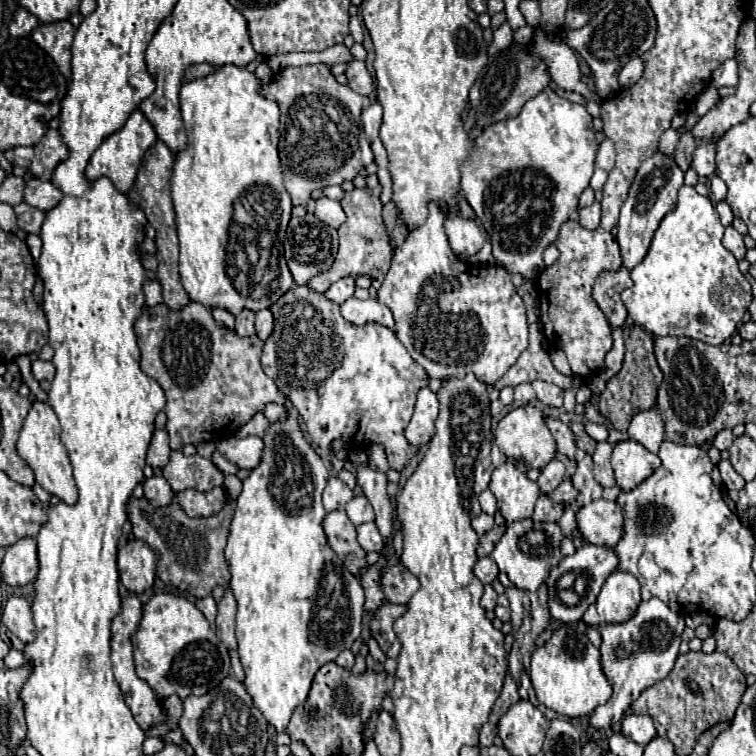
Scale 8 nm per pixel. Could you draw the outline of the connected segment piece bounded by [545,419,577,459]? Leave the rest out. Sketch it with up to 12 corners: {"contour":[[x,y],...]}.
{"contour":[[545,419],[557,451],[575,459],[571,429],[559,419]]}

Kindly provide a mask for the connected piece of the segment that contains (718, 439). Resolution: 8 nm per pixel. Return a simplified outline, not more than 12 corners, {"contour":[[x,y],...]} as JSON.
{"contour":[[723,429],[715,435],[713,445],[719,451],[731,447],[733,433]]}

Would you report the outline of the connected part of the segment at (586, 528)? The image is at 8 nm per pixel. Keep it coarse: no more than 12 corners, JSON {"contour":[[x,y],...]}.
{"contour":[[597,499],[583,505],[577,531],[593,545],[615,547],[621,509]]}

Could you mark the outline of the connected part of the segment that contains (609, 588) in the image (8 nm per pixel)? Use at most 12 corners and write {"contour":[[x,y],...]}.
{"contour":[[613,571],[595,607],[601,623],[621,623],[635,613],[639,581]]}

